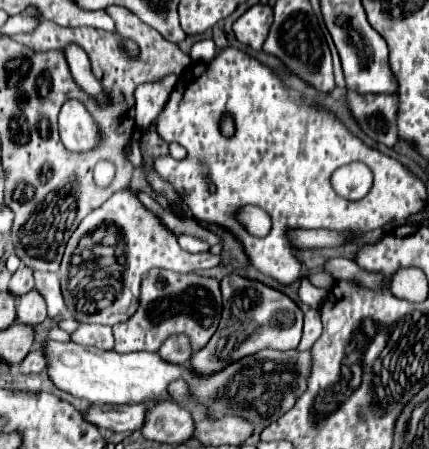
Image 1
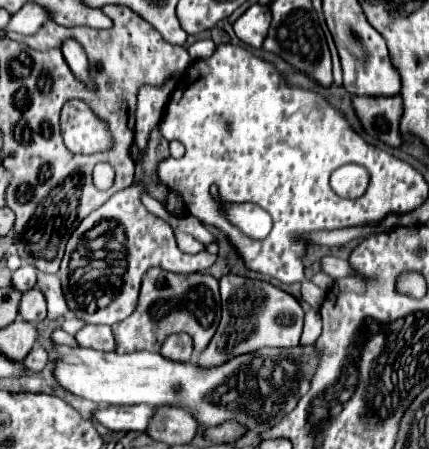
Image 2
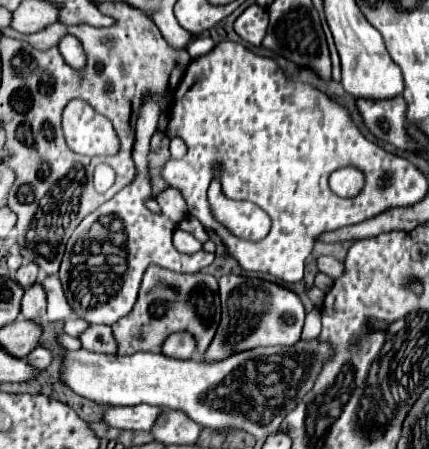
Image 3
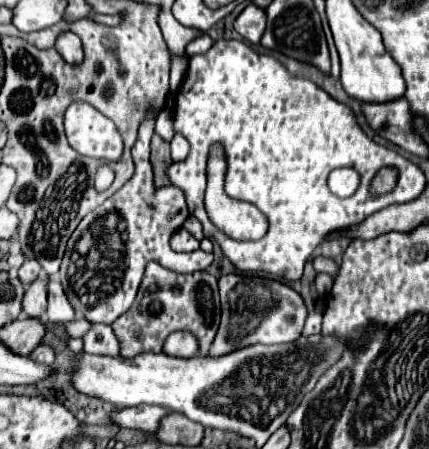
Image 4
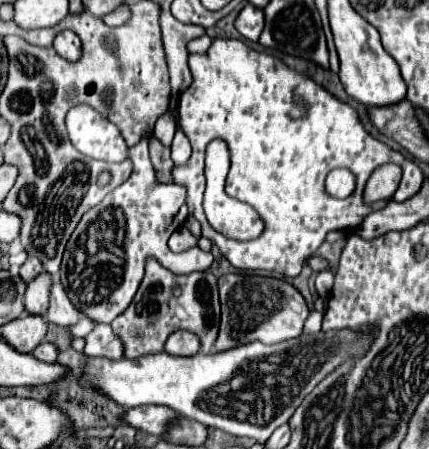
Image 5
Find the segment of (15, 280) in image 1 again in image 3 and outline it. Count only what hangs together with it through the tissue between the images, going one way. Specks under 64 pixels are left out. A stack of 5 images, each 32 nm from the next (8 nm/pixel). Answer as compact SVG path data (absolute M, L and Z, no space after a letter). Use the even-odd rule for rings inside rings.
M22 264L20 268L18 268L18 272L16 272L16 280L20 282L20 286L30 286L32 282L36 282L38 280L38 272L40 272L40 268L38 266L34 266L34 264Z

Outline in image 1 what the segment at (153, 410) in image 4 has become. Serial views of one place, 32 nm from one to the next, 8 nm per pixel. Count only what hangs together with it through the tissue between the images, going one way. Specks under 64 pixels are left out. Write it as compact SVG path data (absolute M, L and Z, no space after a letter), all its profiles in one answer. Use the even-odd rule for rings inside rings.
M146 404L92 406L84 418L112 432L134 432L134 430L142 430L146 422L146 414L148 414Z

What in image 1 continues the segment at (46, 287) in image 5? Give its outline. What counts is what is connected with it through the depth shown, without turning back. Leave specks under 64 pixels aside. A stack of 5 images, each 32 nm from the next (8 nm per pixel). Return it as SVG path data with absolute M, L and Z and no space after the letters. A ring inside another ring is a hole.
M30 290L28 294L24 294L16 306L16 314L18 314L18 320L22 324L40 324L46 320L46 304L44 304L44 298L38 290Z

